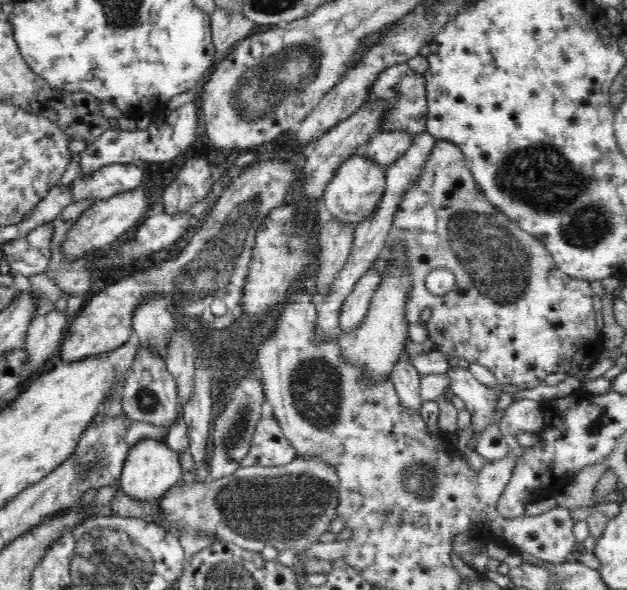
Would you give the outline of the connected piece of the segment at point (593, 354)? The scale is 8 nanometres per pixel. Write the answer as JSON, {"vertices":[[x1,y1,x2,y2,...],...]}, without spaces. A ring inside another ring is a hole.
{"vertices":[[435,140,424,166,424,174,420,176,420,180,416,184,410,186,410,190,402,196,401,204,397,209,393,226,388,234,386,245,382,250,379,258,374,262,374,266,378,270,381,280,384,280,384,274,388,270,389,253,392,248,401,246,405,249,406,259,411,267,409,272,413,281,413,286,408,292,408,300,406,300,406,320,410,324,424,323,428,331,428,339,434,343,433,350,441,352,447,360,452,357,464,358,469,364,480,364,492,372,494,377,502,386,508,384,516,385,520,390,528,390,539,384,544,383,544,378,550,373,554,374,572,374,574,378,580,380,588,374,590,367,599,358,601,349,603,348,603,338,601,333,596,331,596,310,594,310,594,293,590,287,590,283,586,280,572,279,564,272,560,271,554,262,554,259,544,249,544,245,534,237,522,232,516,223,510,223,510,219,500,212,500,210,492,207,487,201,487,196,479,189,475,183,471,170,467,168,464,153,458,148,458,145,448,140],[437,268,447,268,456,276,456,283,452,291,442,296,434,295,426,288,426,277,432,270]]}

